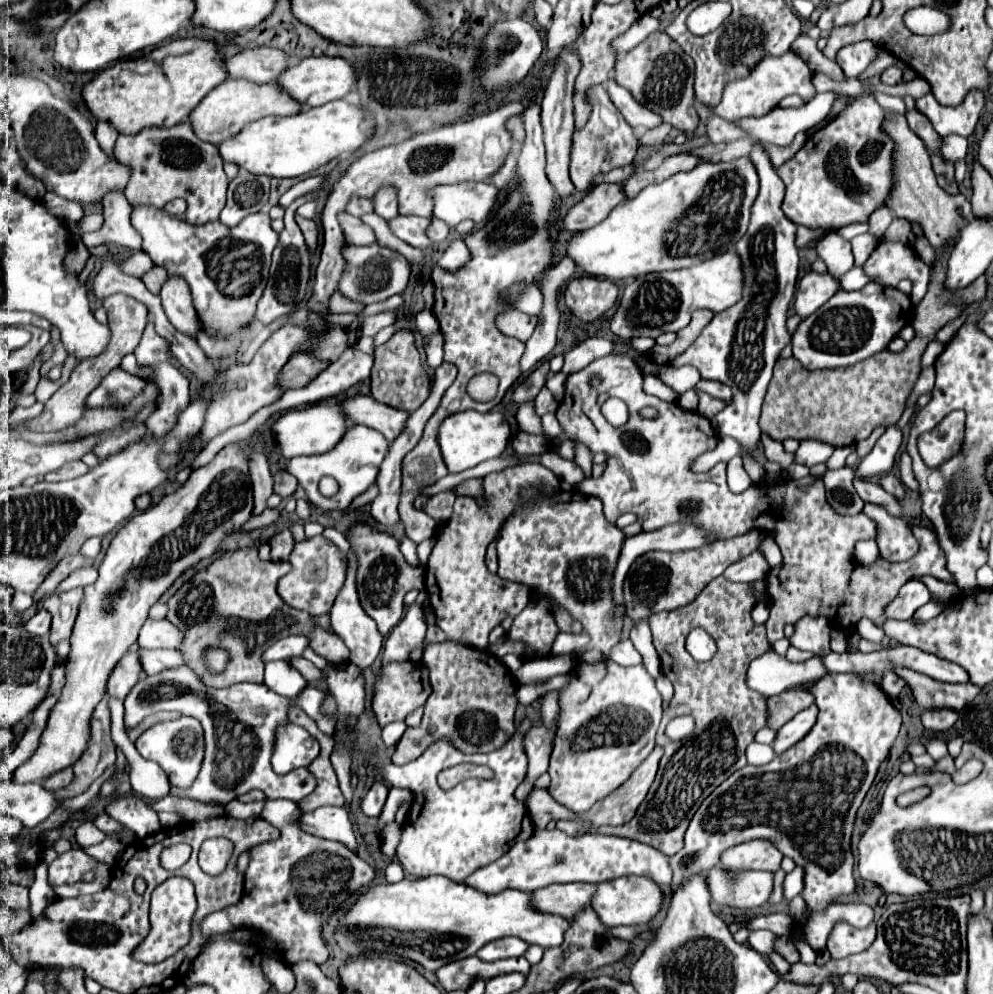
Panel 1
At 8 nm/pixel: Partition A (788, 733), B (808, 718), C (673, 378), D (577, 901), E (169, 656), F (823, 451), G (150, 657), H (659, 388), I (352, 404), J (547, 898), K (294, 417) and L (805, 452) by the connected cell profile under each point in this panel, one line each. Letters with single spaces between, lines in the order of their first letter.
A B
C
D J
E G
F L
H
I
K

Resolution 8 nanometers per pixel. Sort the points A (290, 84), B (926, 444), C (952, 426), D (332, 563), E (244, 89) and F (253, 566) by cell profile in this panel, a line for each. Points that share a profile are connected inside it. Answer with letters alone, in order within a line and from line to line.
A
B C
D
E
F

